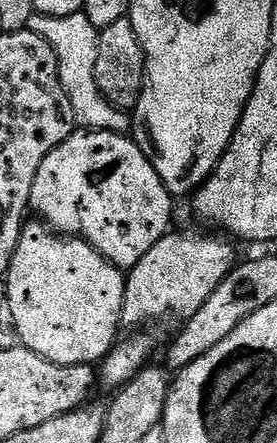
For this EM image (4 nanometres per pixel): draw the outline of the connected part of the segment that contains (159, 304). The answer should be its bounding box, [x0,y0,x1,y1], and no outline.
[122,232,237,328]

